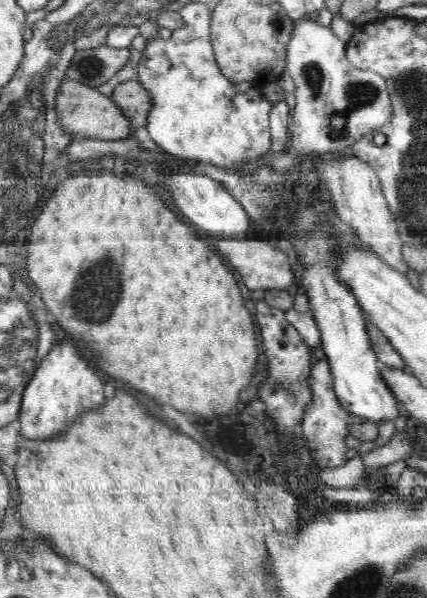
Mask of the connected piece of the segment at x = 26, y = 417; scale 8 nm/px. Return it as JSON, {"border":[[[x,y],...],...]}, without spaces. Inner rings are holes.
{"border":[[[64,341],[48,352],[24,390],[17,423],[22,437],[48,437],[59,434],[82,410],[104,401],[104,383],[74,341]]]}

